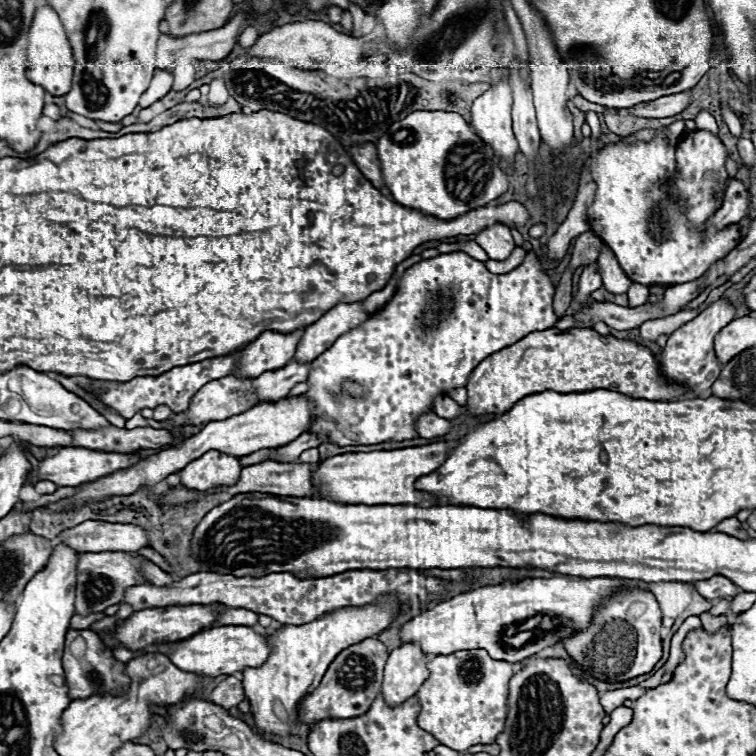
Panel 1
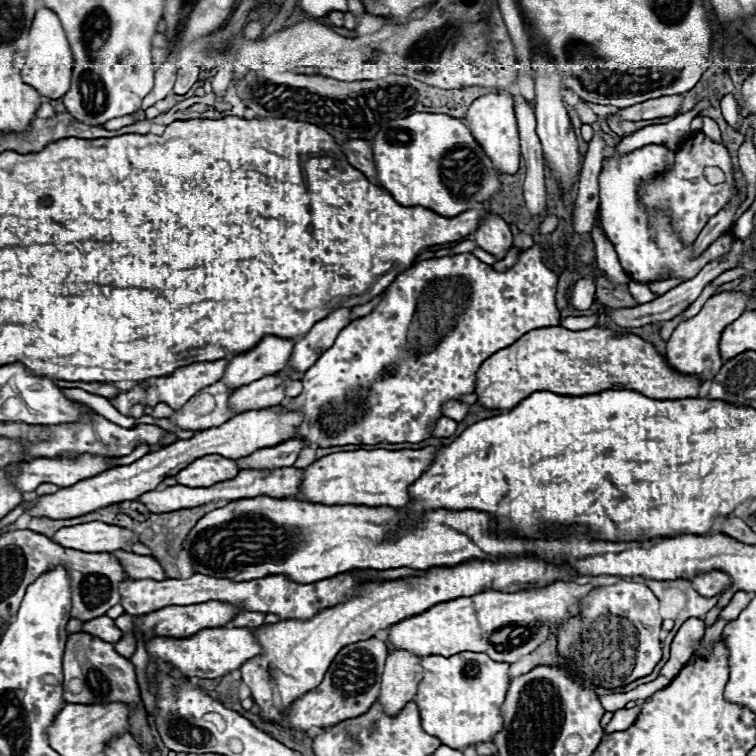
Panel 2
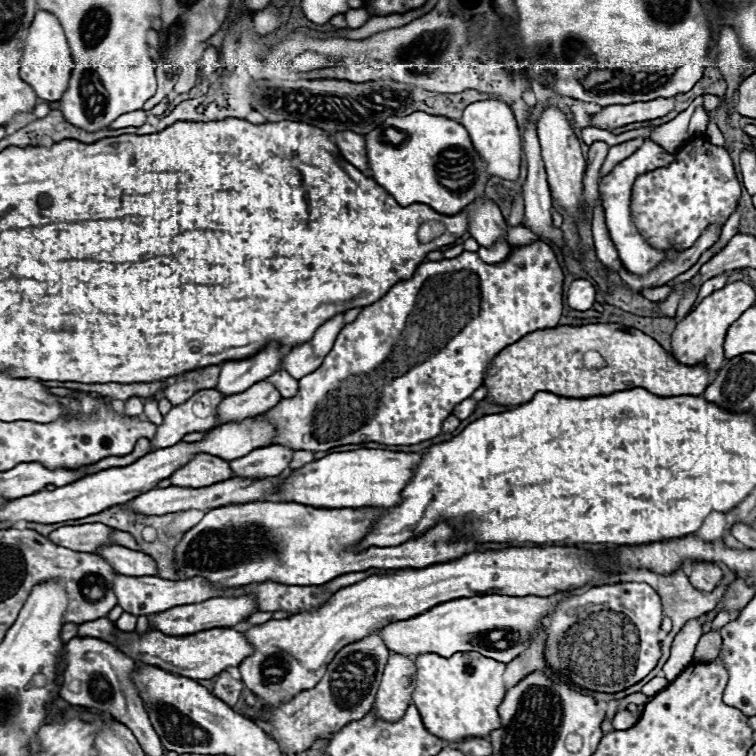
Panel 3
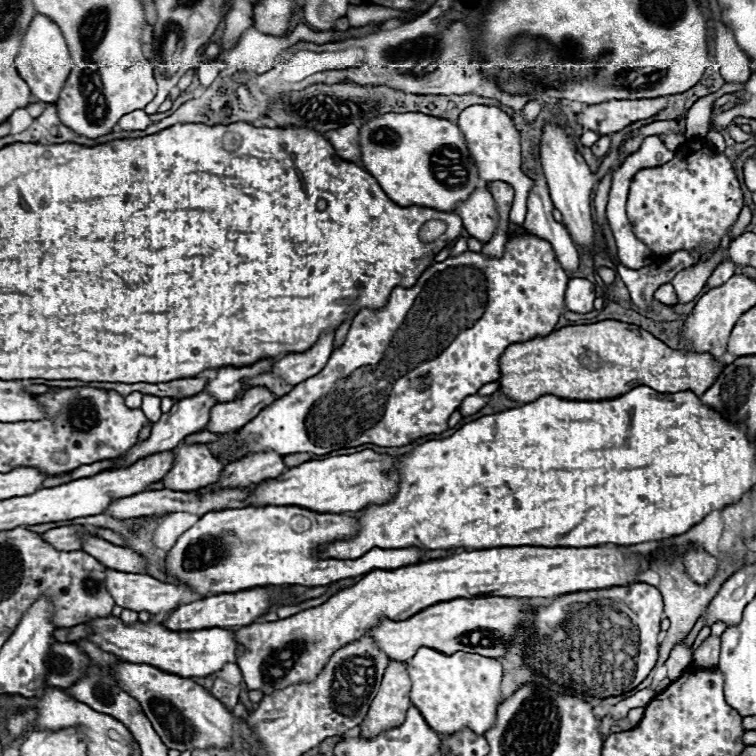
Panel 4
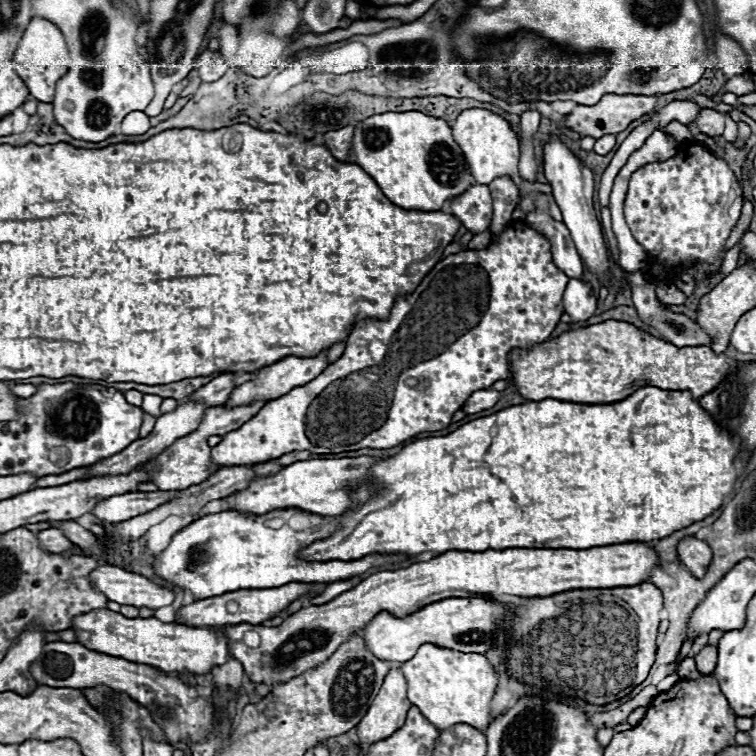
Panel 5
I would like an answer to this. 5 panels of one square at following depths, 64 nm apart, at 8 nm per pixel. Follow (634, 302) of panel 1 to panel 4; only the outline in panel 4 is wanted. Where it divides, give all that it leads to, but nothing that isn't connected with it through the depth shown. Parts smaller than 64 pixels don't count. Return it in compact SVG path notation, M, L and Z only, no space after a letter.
M670 282L662 284L656 292L654 292L654 300L660 300L662 304L678 304L678 296L674 292L674 286Z

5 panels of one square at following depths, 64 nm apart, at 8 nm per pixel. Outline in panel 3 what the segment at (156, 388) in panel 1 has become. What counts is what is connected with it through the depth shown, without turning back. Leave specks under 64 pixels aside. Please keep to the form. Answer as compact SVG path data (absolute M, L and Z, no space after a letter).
M220 364L218 366L200 368L200 370L188 372L184 376L176 376L176 378L170 380L172 384L168 384L164 388L162 396L154 396L154 398L168 398L176 406L180 402L186 402L198 390L214 388L216 386L216 380L218 380L218 374L220 374Z

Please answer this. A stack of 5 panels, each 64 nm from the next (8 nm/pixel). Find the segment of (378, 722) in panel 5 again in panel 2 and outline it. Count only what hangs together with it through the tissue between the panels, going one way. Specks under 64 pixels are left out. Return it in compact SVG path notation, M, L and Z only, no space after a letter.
M394 650L388 654L382 690L378 696L384 714L396 716L414 698L422 674L424 670L420 670L420 656L406 650Z

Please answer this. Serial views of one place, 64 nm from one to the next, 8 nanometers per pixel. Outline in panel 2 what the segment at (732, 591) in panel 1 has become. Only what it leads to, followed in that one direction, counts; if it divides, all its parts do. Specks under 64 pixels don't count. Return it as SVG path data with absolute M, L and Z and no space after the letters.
M710 570L710 572L700 572L696 574L692 580L692 586L696 592L700 592L702 596L714 596L720 594L724 590L730 588L728 576L722 570Z

